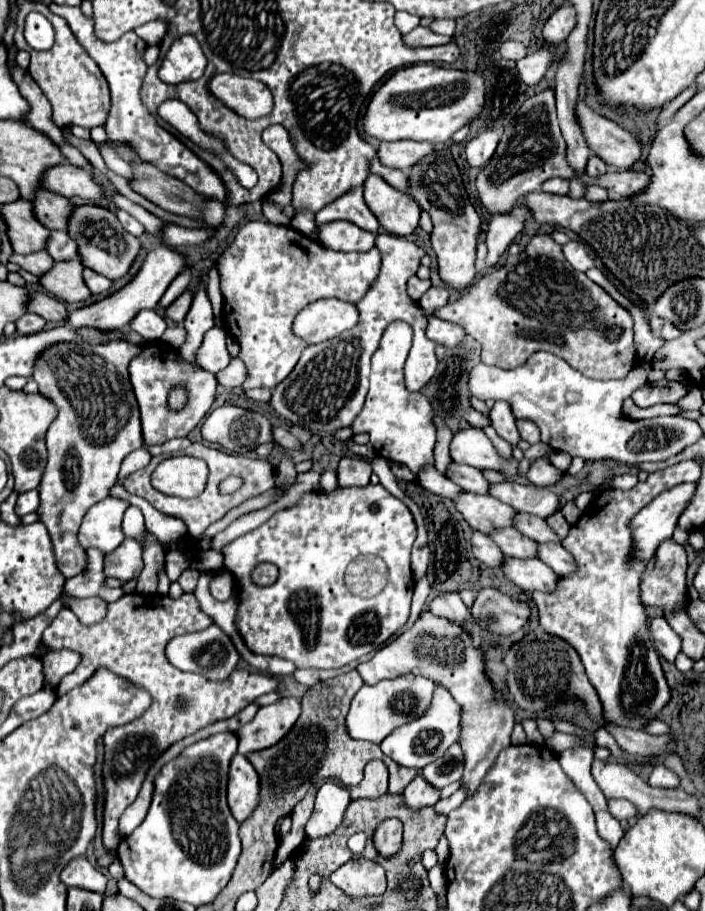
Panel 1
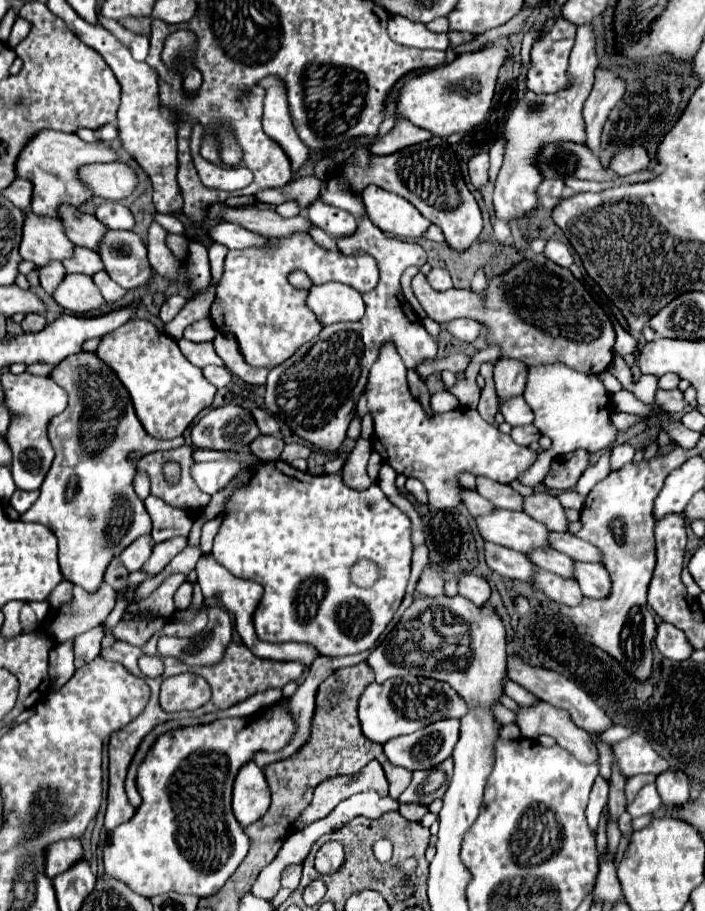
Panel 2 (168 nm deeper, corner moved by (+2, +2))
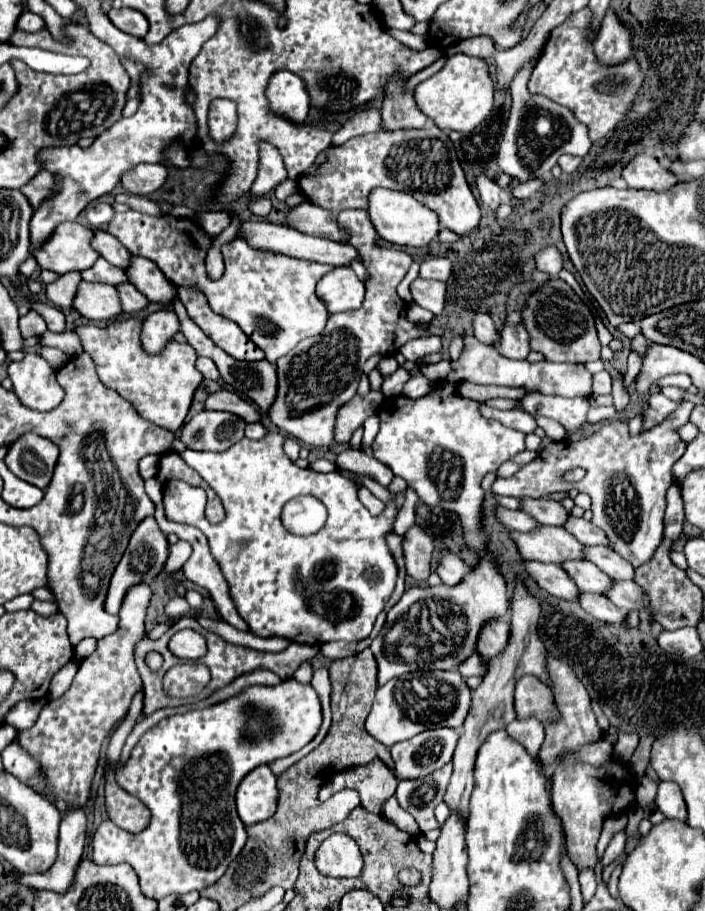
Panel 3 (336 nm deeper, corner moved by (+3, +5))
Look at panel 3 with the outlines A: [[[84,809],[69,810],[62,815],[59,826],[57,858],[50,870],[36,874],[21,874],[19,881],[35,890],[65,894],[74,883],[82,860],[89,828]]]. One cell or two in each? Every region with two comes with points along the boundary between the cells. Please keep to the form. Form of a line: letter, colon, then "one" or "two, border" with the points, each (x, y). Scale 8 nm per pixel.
A: one

